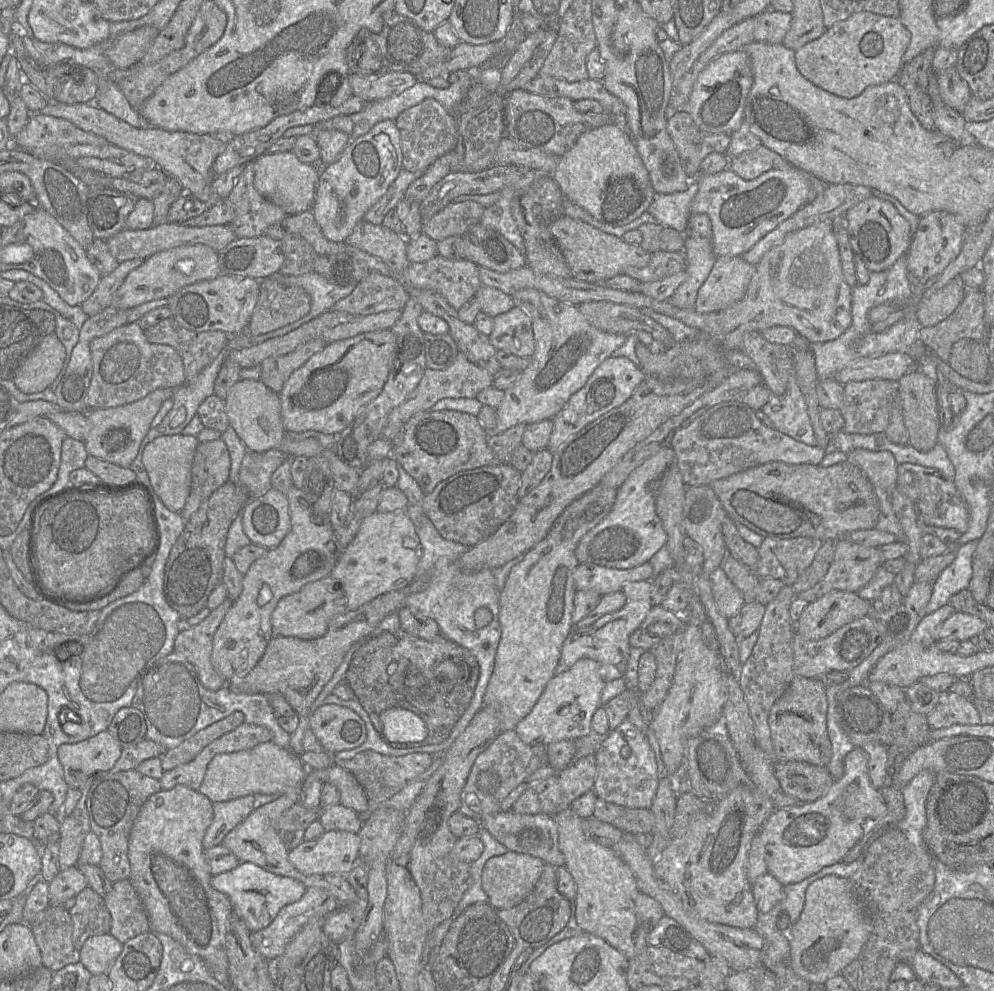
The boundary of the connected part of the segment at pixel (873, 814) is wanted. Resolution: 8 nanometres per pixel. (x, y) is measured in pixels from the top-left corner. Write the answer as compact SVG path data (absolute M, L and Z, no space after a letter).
M855 747L844 759L843 776L833 782L823 797L790 808L775 809L763 824L760 835L765 848L768 872L783 886L802 882L824 867L842 861L847 852L868 831L870 838L880 829L879 821L885 813L886 804L880 789L872 786L868 776L868 754L862 748Z

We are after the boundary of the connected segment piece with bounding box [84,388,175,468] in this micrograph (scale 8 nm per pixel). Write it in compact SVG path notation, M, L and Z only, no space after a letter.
M161 388L130 404L114 408L88 410L87 436L84 440L88 455L129 468L135 460L140 444L151 428L151 423L163 402L172 399L175 388Z

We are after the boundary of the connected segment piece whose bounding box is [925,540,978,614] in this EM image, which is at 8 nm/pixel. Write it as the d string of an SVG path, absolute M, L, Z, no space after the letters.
M972 540L960 545L954 560L932 583L931 598L925 608L927 614L949 604L953 595L968 588L972 577L972 557L977 544L978 540Z

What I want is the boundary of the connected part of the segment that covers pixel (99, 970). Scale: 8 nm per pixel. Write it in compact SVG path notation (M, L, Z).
M111 934L92 936L85 941L79 951L80 962L92 975L107 974L122 949L123 943Z

